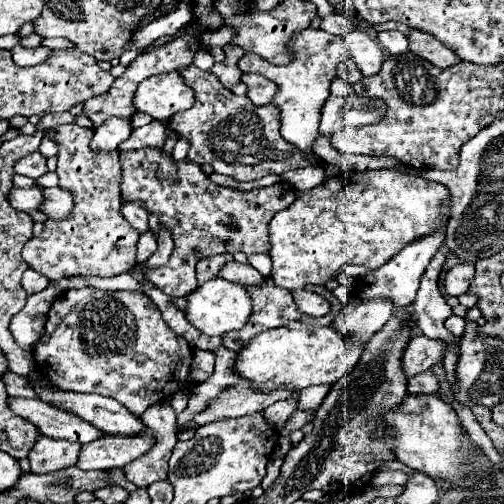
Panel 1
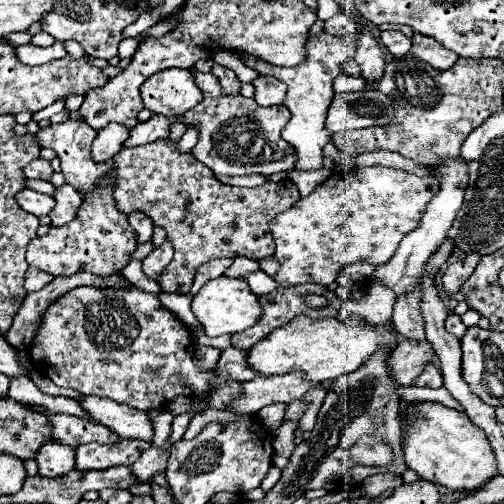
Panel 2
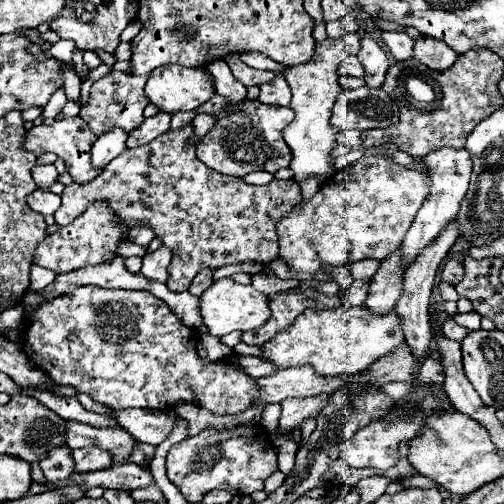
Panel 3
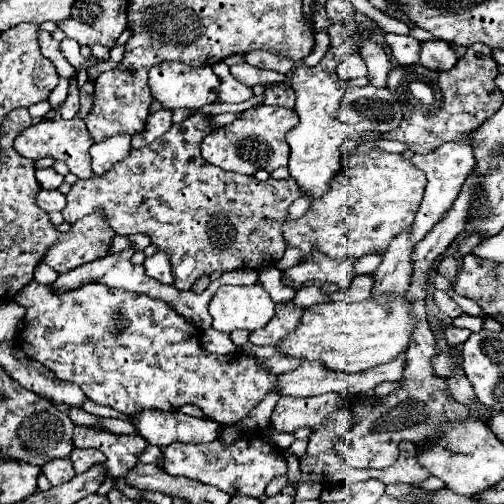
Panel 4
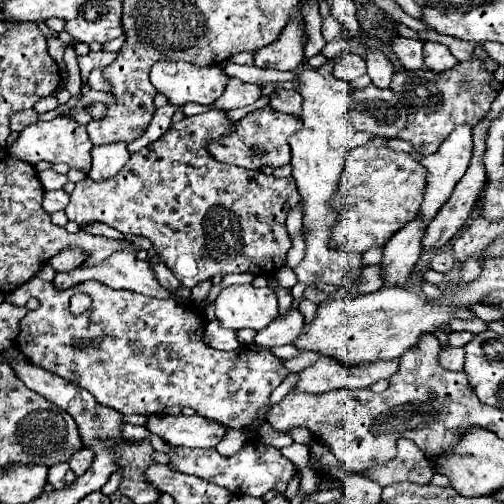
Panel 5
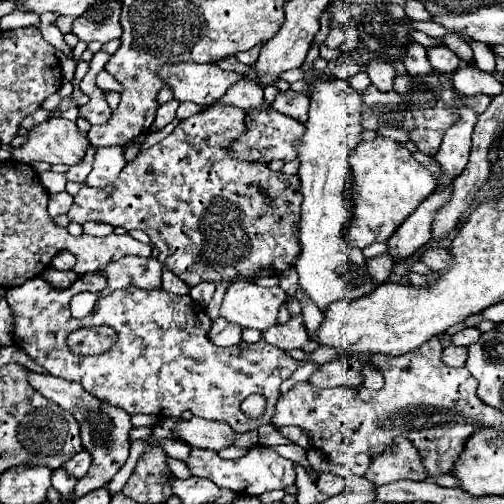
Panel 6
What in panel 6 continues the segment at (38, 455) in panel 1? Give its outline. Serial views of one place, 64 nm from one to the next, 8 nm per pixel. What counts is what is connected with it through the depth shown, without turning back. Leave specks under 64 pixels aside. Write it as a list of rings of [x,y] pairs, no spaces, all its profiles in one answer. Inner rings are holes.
[[[62,468],[54,470],[52,474],[52,486],[62,494],[62,498],[66,500],[72,500],[72,494],[74,494],[74,486],[76,486],[76,478],[74,476],[68,476]]]

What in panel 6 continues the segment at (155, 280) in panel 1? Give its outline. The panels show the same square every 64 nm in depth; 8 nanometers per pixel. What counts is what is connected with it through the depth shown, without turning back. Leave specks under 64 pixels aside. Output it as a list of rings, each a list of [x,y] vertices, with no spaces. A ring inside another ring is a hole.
[[[212,104],[208,108],[204,108],[202,112],[180,120],[178,126],[174,128],[172,134],[168,134],[164,140],[160,140],[158,144],[154,144],[148,150],[142,150],[132,162],[128,162],[124,166],[124,170],[118,174],[118,178],[108,184],[108,188],[88,188],[84,186],[76,196],[74,196],[74,204],[68,210],[68,218],[70,222],[76,224],[86,224],[88,220],[94,222],[104,222],[110,226],[122,226],[126,230],[142,230],[150,236],[150,242],[162,252],[160,262],[172,270],[178,278],[182,278],[188,286],[196,286],[204,280],[220,284],[220,282],[232,282],[236,278],[264,278],[264,276],[280,276],[282,272],[290,270],[296,262],[296,258],[300,256],[300,204],[302,204],[302,192],[300,192],[300,178],[298,174],[284,174],[284,172],[274,172],[268,168],[268,164],[264,162],[248,162],[248,160],[240,160],[236,156],[232,156],[232,142],[244,134],[246,130],[246,110],[236,108],[236,106],[228,106],[228,104]]]

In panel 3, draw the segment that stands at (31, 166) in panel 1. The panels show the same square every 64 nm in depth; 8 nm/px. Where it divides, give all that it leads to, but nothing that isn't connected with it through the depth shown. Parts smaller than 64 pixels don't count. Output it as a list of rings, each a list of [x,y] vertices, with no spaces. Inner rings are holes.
[[[48,164],[48,166],[34,166],[32,168],[32,178],[36,180],[36,184],[40,188],[48,188],[52,184],[58,182],[58,170],[54,168],[54,164]]]

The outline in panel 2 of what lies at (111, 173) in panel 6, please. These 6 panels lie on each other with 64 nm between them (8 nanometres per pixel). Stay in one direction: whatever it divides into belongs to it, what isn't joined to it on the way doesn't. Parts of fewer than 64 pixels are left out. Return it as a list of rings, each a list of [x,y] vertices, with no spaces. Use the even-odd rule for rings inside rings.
[[[108,124],[102,128],[92,144],[92,158],[94,162],[108,162],[112,160],[124,146],[128,138],[128,128],[120,124]]]

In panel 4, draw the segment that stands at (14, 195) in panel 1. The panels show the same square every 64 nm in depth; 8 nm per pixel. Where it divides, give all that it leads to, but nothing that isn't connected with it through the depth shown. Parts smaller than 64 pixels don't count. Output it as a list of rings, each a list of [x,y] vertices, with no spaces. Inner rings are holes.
[[[40,190],[36,196],[36,204],[40,204],[40,208],[44,208],[46,212],[64,210],[66,196],[60,190]]]

